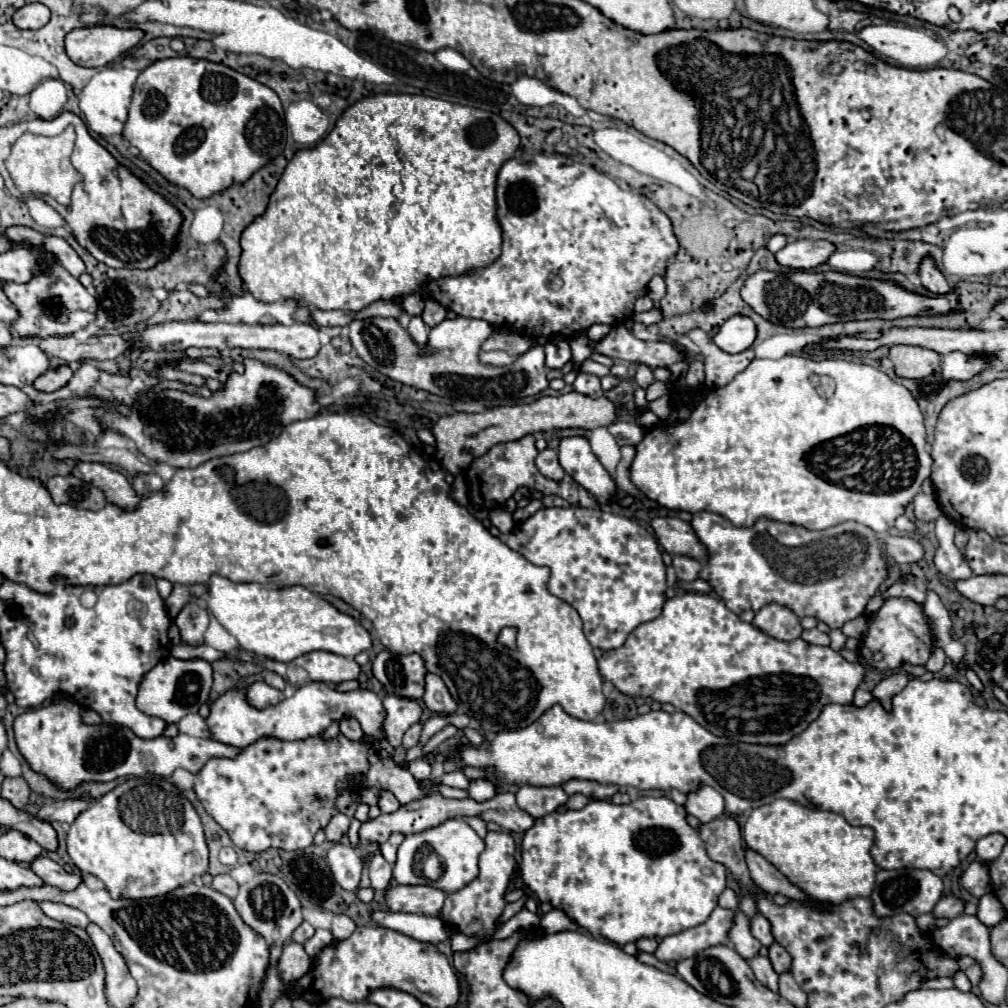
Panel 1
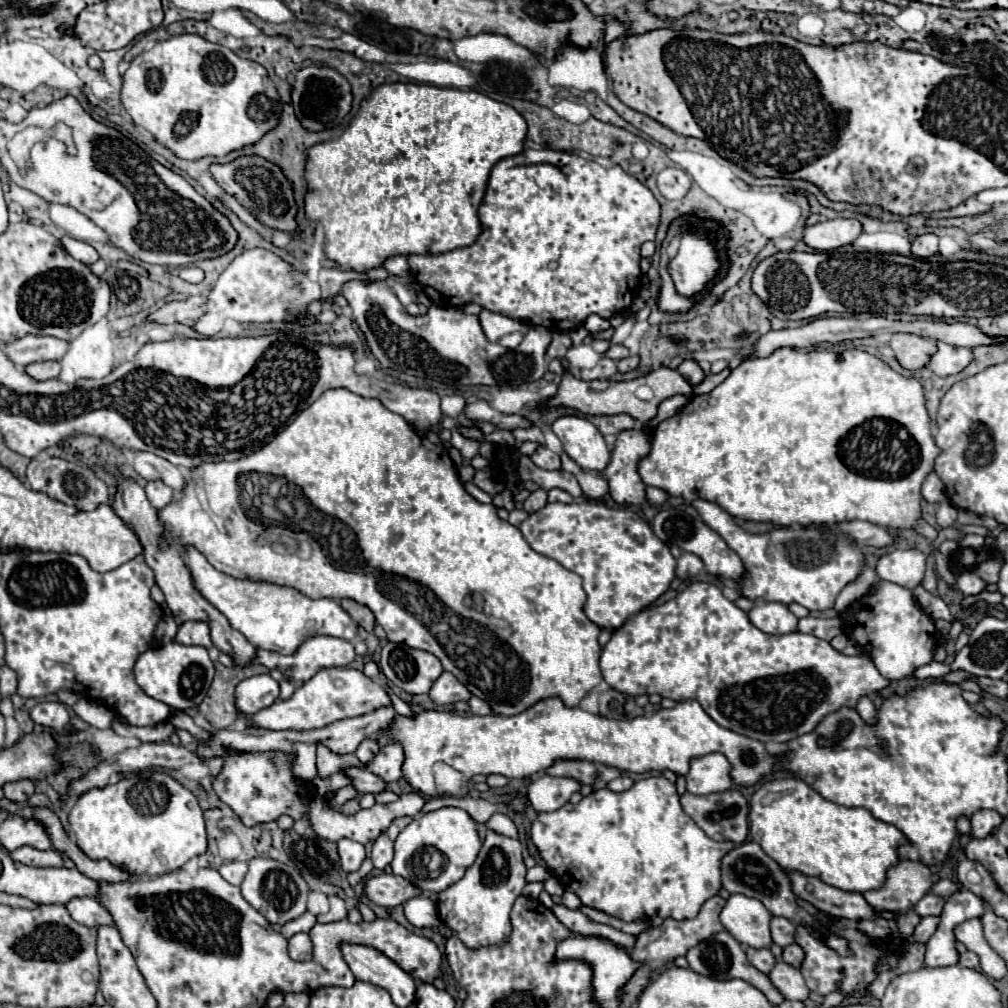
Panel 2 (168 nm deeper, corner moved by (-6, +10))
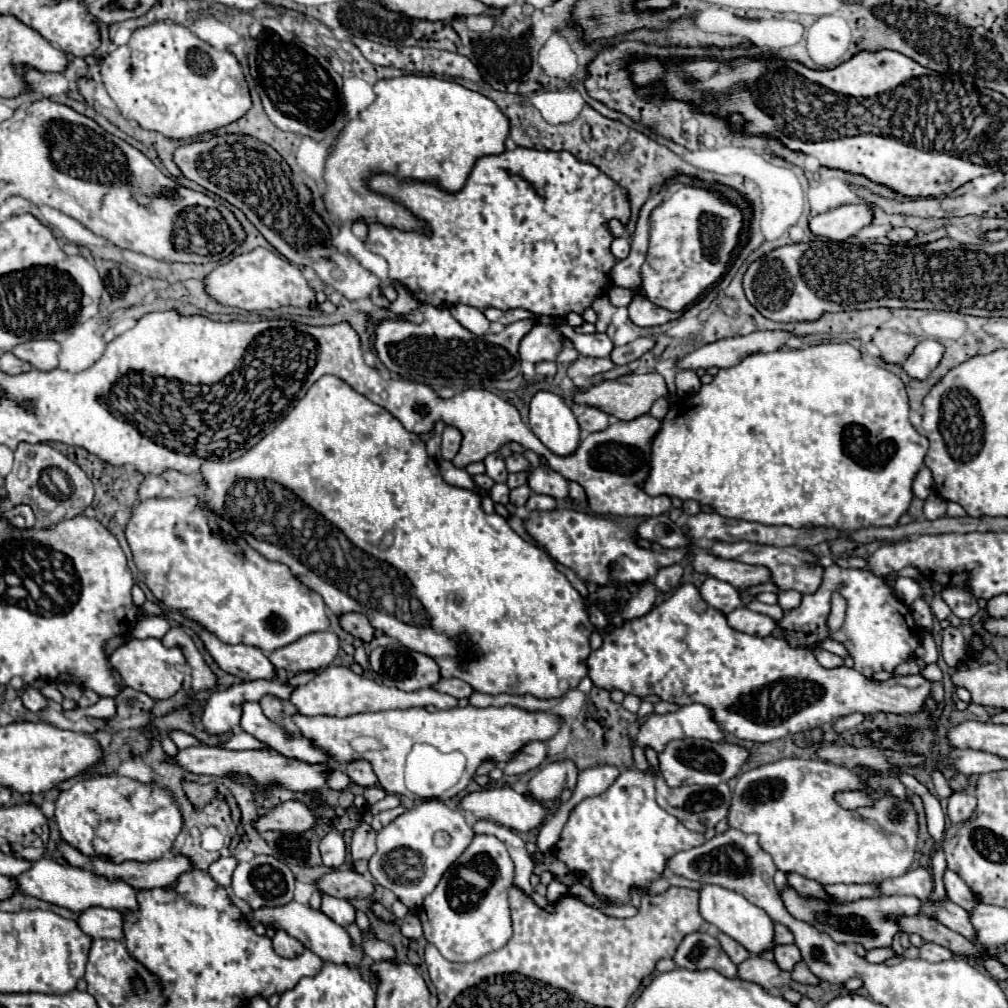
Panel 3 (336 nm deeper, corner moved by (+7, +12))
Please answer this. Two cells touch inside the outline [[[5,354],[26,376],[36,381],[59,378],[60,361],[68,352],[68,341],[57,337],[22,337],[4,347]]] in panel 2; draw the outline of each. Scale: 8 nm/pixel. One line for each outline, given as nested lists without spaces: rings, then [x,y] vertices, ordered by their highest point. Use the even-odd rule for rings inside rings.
[[[22,337],[4,347],[5,354],[16,366],[43,361],[60,362],[68,352],[68,341],[57,337]]]
[[[58,361],[34,362],[23,367],[23,372],[26,373],[26,376],[36,381],[59,378],[60,370],[61,365]]]

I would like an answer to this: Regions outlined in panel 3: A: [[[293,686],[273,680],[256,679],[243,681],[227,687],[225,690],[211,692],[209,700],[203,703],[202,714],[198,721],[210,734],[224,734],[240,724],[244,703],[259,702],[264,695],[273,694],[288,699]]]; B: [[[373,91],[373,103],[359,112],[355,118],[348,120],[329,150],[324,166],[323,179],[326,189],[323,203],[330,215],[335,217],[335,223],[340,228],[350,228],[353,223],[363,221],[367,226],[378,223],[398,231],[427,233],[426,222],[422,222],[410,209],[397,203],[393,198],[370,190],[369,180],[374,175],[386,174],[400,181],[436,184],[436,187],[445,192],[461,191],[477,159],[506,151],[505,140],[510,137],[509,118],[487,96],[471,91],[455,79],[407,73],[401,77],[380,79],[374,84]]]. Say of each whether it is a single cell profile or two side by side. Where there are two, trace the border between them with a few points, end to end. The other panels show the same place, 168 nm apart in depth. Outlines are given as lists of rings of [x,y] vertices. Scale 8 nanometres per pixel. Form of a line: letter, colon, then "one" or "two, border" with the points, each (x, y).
A: one
B: one

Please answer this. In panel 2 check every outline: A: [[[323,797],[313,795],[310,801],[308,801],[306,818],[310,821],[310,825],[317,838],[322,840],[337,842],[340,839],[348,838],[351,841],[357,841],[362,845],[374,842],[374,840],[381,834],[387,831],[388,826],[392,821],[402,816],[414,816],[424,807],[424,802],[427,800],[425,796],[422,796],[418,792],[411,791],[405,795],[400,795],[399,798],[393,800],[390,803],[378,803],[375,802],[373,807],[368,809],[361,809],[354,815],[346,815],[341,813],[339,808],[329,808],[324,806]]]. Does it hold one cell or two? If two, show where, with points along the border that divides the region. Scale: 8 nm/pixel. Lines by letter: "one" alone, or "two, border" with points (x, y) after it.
A: one

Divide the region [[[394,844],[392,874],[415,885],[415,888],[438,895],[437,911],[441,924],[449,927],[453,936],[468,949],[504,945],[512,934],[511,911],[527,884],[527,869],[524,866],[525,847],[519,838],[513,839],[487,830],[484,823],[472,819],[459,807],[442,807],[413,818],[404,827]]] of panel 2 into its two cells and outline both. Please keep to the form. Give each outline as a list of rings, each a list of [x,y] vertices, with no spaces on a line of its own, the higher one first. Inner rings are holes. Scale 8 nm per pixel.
[[[442,807],[413,818],[404,827],[394,844],[392,874],[415,885],[415,888],[430,893],[441,893],[459,881],[466,869],[474,863],[482,848],[487,828],[484,823],[472,819],[467,811],[459,807]]]
[[[487,830],[474,863],[459,881],[438,895],[437,911],[441,924],[449,927],[453,936],[462,941],[466,948],[504,945],[512,934],[511,911],[527,884],[524,855],[524,843],[519,838],[513,839]]]

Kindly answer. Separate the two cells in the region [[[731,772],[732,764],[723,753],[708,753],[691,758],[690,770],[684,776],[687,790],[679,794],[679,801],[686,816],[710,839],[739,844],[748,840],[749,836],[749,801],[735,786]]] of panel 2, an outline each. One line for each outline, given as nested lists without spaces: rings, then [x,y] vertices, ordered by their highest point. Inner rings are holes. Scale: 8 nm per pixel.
[[[723,753],[693,757],[690,770],[684,776],[686,789],[694,795],[707,795],[735,788],[731,772],[732,764]]]
[[[738,787],[707,795],[694,795],[686,790],[685,793],[679,794],[679,801],[686,816],[713,841],[729,840],[739,844],[748,840],[749,801]]]

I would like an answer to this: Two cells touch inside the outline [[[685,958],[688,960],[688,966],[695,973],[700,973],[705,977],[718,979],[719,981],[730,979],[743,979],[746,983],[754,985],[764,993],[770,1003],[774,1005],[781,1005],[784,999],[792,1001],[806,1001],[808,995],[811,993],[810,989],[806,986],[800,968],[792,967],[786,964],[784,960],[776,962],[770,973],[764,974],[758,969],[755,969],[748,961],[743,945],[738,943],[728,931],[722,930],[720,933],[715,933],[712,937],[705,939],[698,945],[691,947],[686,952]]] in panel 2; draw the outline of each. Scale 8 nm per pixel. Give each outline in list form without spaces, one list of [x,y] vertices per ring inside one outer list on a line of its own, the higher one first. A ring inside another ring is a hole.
[[[722,930],[720,933],[715,933],[712,937],[705,939],[698,945],[691,947],[686,952],[685,958],[688,960],[688,966],[695,973],[700,973],[705,977],[712,979],[718,979],[719,981],[730,980],[730,979],[743,979],[746,983],[754,985],[756,989],[759,989],[764,993],[770,1003],[774,1005],[781,1005],[785,997],[774,988],[768,979],[768,974],[764,974],[758,969],[755,969],[752,964],[748,961],[743,945],[738,943],[728,931]]]
[[[784,960],[776,962],[768,973],[768,979],[774,988],[788,1000],[804,1002],[811,993],[806,986],[800,968],[792,967]]]

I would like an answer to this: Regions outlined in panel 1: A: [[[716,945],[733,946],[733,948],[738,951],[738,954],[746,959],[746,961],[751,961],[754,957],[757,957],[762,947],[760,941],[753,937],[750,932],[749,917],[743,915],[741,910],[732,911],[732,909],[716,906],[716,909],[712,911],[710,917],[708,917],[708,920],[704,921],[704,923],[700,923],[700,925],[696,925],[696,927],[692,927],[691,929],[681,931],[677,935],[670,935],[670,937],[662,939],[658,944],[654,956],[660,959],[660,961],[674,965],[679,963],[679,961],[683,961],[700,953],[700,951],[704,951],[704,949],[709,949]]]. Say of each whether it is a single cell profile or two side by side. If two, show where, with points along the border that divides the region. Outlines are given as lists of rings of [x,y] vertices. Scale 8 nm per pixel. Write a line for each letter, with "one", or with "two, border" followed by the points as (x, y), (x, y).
A: two, border (737, 911), (733, 925), (729, 930), (730, 944)

